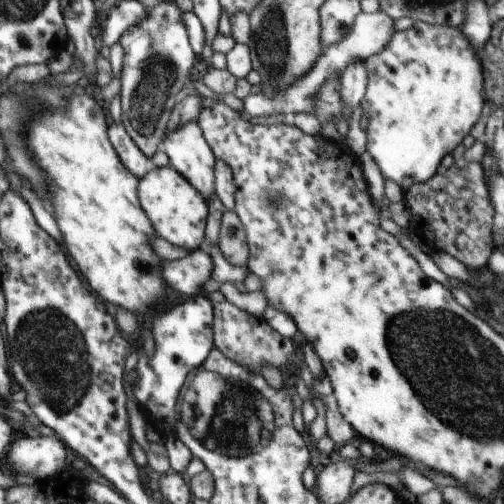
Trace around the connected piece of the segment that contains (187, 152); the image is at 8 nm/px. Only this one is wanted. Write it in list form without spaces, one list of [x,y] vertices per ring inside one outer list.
[[[196,121],[169,132],[161,147],[170,159],[170,167],[207,202],[215,196],[215,157]]]

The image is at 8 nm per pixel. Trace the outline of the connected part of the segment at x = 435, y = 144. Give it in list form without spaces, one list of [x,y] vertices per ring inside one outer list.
[[[416,21],[412,28],[396,31],[386,48],[364,64],[367,92],[361,106],[368,116],[366,151],[380,168],[384,179],[398,184],[402,190],[427,182],[478,122],[485,101],[485,78],[479,52],[470,47],[458,27]]]

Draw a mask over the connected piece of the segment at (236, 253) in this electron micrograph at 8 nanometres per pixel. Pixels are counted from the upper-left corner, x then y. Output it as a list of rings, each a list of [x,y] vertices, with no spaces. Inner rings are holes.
[[[224,210],[217,246],[230,265],[244,267],[249,263],[248,234],[234,211]]]

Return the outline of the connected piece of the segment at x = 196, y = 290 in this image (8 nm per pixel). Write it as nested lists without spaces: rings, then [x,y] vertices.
[[[203,247],[174,261],[161,259],[161,264],[164,280],[183,296],[203,294],[202,284],[211,278],[212,262]]]

